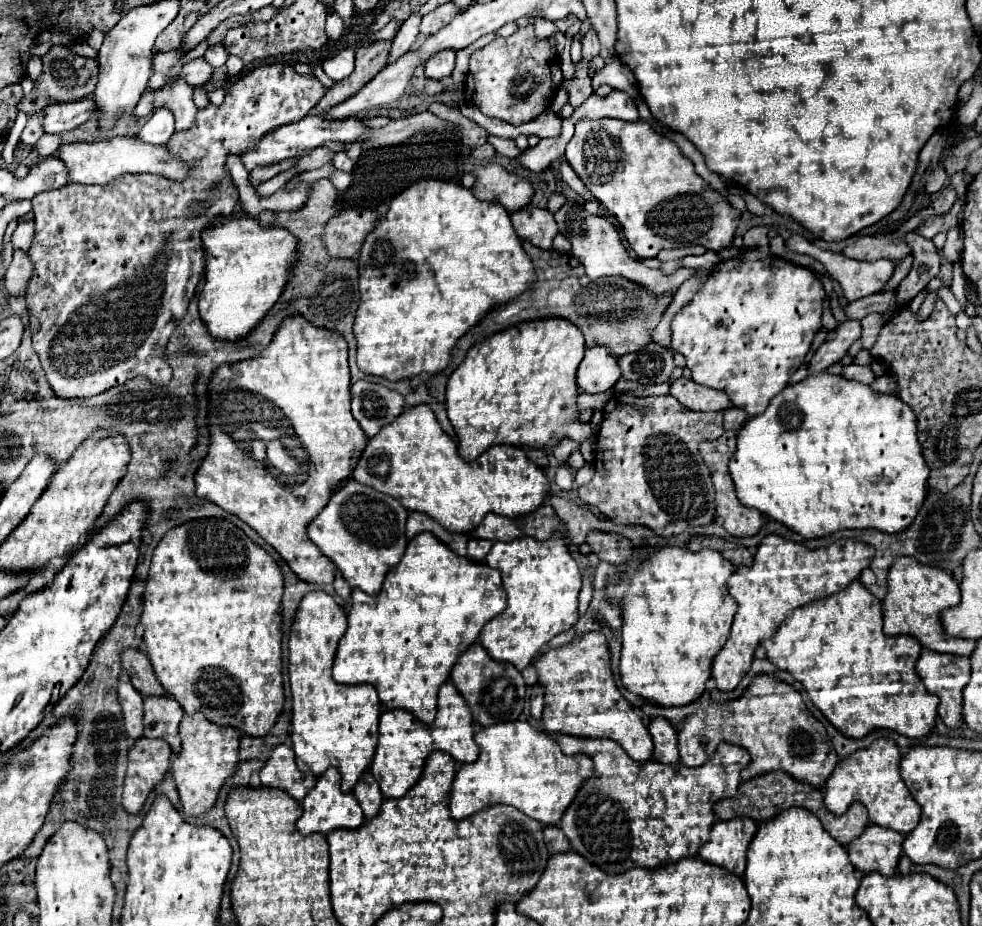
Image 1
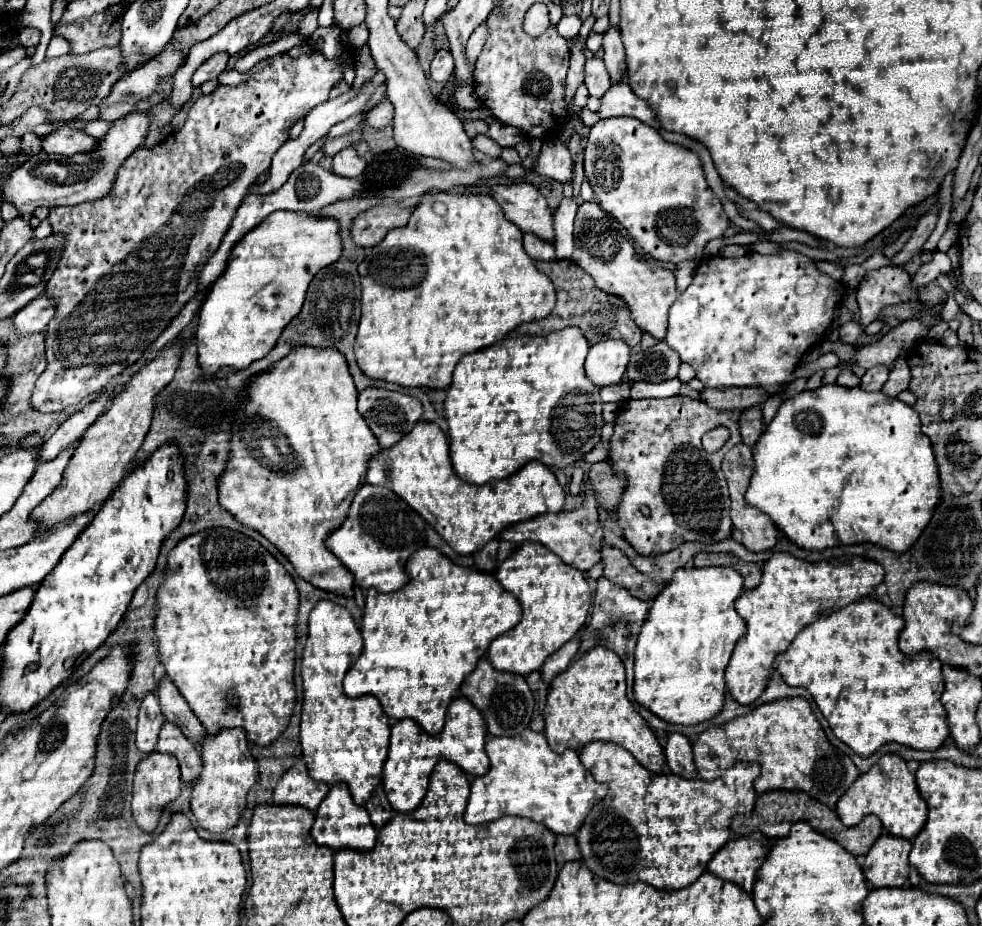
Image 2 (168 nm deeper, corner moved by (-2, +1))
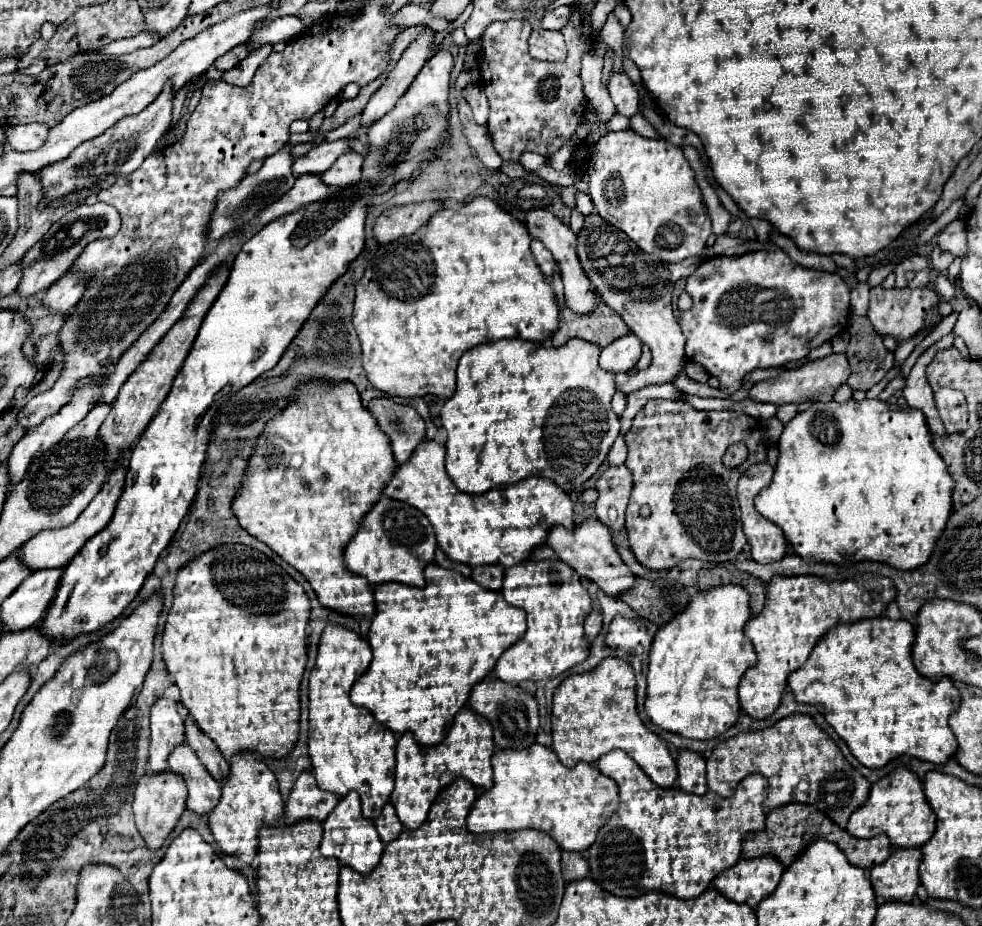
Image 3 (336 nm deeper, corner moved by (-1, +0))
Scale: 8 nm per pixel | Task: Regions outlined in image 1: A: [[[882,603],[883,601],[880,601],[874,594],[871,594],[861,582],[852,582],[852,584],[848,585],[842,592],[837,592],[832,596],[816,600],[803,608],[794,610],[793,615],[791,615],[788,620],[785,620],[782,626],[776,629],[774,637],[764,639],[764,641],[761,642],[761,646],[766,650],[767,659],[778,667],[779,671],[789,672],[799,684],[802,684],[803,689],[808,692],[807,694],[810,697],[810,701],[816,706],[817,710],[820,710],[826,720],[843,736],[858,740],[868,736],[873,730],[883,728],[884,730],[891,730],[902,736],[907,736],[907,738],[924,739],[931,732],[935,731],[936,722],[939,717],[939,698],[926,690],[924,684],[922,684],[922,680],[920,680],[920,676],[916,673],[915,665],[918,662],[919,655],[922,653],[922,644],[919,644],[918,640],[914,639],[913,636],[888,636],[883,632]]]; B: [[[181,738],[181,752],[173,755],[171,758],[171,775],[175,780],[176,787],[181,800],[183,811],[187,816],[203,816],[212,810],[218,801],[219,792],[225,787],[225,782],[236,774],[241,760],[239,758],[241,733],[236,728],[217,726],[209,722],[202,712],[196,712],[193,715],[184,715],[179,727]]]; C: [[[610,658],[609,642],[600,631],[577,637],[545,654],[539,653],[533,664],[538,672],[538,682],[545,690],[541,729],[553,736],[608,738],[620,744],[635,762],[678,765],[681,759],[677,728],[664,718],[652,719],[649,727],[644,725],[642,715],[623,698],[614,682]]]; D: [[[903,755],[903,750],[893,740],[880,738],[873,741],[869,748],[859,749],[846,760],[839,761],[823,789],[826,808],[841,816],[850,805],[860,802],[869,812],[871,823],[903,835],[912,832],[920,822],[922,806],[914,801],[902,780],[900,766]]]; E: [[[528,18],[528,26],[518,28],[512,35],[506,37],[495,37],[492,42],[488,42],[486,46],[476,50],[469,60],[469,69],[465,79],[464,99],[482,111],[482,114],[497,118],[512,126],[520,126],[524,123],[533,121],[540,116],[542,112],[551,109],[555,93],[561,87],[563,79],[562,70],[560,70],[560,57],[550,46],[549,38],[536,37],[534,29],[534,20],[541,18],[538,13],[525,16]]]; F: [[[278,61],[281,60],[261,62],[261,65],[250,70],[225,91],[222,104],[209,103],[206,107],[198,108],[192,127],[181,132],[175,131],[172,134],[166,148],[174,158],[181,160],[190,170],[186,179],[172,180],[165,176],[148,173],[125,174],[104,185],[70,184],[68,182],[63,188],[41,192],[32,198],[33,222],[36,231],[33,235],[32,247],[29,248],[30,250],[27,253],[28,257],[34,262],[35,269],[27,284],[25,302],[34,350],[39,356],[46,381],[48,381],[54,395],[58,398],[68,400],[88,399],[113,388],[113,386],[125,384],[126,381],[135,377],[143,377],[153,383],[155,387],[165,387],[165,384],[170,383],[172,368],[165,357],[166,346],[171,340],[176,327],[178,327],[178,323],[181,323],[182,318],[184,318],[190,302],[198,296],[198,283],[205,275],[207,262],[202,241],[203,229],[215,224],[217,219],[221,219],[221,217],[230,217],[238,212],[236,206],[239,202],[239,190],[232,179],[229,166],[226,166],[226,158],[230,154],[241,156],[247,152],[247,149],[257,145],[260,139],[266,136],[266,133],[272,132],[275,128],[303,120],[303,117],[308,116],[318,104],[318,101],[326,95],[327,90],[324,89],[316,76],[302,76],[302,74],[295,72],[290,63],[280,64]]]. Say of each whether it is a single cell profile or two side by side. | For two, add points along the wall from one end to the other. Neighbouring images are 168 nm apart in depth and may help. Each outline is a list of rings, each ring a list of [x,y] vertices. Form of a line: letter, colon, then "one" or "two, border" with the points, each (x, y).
A: one
B: one
C: two, border (648, 727), (647, 729), (653, 744), (651, 760)
D: one
E: one
F: one

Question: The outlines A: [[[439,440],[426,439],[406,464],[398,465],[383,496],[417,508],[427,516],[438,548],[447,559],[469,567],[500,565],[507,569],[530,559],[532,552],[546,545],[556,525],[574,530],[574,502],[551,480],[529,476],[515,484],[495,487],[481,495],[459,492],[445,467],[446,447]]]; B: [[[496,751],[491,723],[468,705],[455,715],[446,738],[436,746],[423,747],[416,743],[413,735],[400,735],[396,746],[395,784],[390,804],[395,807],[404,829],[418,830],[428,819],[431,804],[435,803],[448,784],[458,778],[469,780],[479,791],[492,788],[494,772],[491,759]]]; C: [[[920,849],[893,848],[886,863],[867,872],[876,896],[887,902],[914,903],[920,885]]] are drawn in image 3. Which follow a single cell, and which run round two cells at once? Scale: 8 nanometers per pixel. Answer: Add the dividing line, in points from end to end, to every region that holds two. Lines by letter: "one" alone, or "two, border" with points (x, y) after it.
A: one
B: one
C: one

